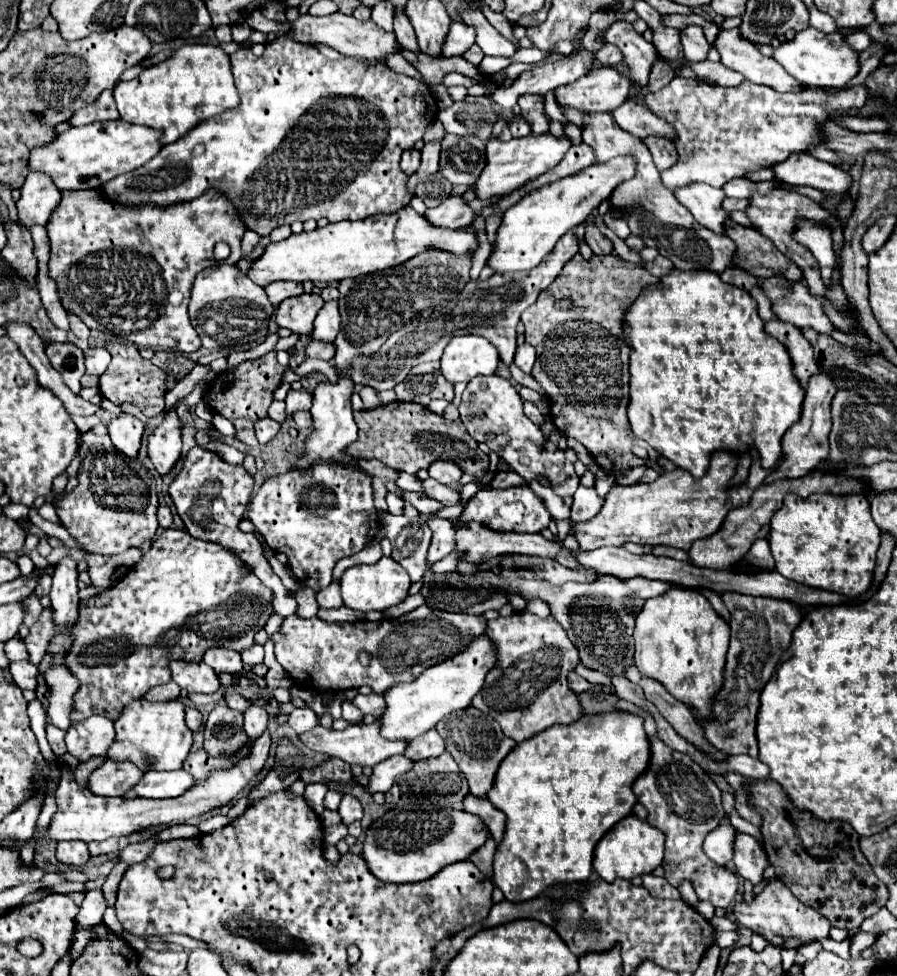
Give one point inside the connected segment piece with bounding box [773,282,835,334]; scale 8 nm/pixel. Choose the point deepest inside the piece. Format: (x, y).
(802, 308)

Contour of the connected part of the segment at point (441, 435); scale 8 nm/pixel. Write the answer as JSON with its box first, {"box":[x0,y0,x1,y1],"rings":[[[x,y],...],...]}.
{"box":[345,402,489,482],"rings":[[[391,402],[377,406],[373,410],[355,412],[355,422],[359,426],[359,438],[345,448],[345,452],[359,458],[377,458],[389,468],[417,474],[421,468],[429,468],[435,460],[449,460],[457,464],[465,474],[483,482],[489,474],[489,456],[479,450],[477,442],[467,434],[461,420],[445,420],[439,414],[429,412],[415,402]]]}

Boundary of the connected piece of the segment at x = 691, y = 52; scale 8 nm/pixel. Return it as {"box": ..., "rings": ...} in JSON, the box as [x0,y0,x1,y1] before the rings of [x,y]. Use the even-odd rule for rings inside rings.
{"box":[681,26,711,62],"rings":[[[685,26],[681,30],[681,44],[683,44],[685,58],[691,62],[705,60],[707,52],[711,48],[711,44],[707,42],[707,38],[699,26]]]}

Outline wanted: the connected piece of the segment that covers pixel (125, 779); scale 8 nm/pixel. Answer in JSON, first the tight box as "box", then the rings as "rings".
{"box":[87,760,143,796],"rings":[[[105,760],[103,766],[91,772],[87,788],[97,796],[123,796],[139,782],[139,776],[143,776],[143,772],[135,768],[135,764],[115,764],[113,760]]]}

